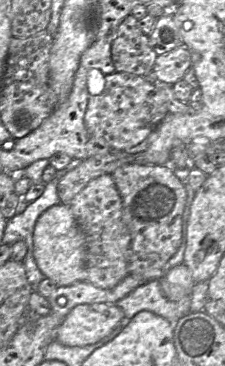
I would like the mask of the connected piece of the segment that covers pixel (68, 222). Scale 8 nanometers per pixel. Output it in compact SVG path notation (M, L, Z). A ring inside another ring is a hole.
M69 204L53 205L39 216L34 227L33 251L40 271L58 287L86 281L86 240Z

